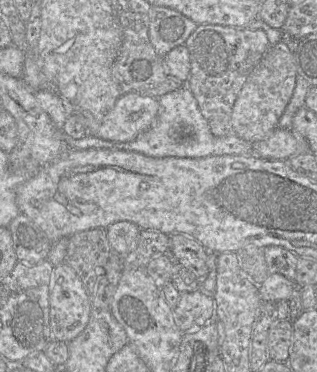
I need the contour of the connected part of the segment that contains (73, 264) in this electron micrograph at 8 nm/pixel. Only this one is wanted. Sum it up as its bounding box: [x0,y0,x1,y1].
[65,228,113,297]

